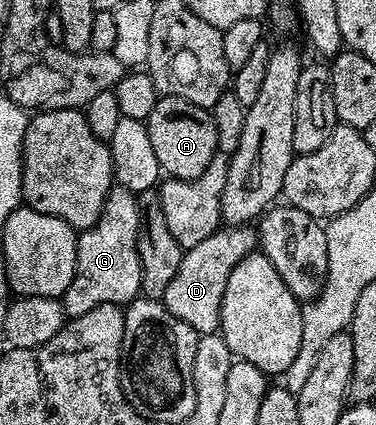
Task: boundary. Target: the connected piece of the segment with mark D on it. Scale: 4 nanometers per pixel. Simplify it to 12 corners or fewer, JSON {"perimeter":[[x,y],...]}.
{"perimeter":[[250,225],[183,252],[162,304],[200,335],[219,332],[228,275],[255,252]]}

